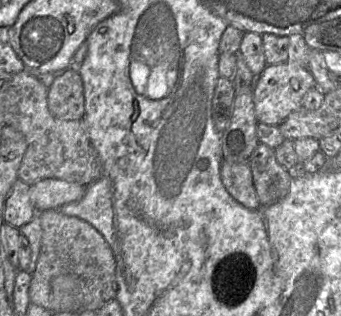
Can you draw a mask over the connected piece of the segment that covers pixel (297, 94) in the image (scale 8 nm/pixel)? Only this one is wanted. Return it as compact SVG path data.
M288 61L266 65L262 73L255 78L253 104L256 118L268 125L281 124L291 113L302 107L302 99L316 86L315 79L306 67L294 65Z

